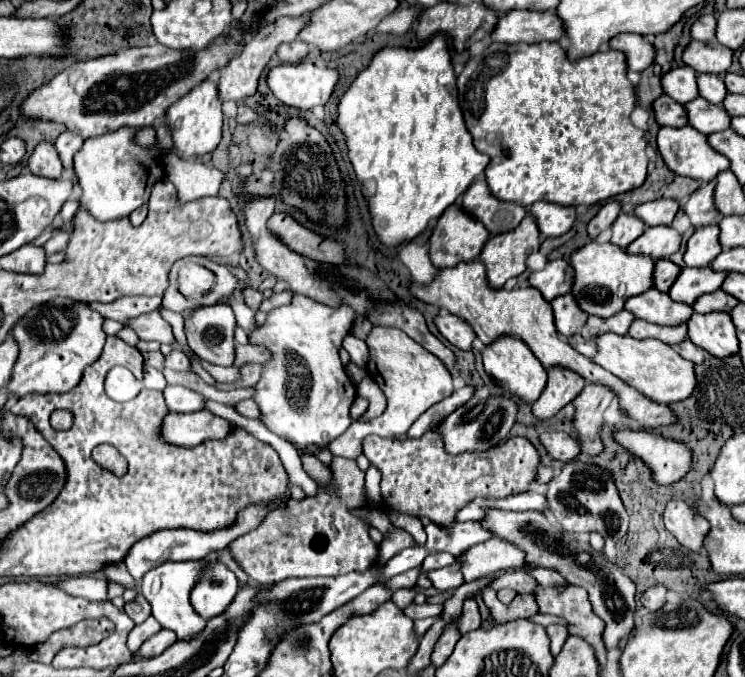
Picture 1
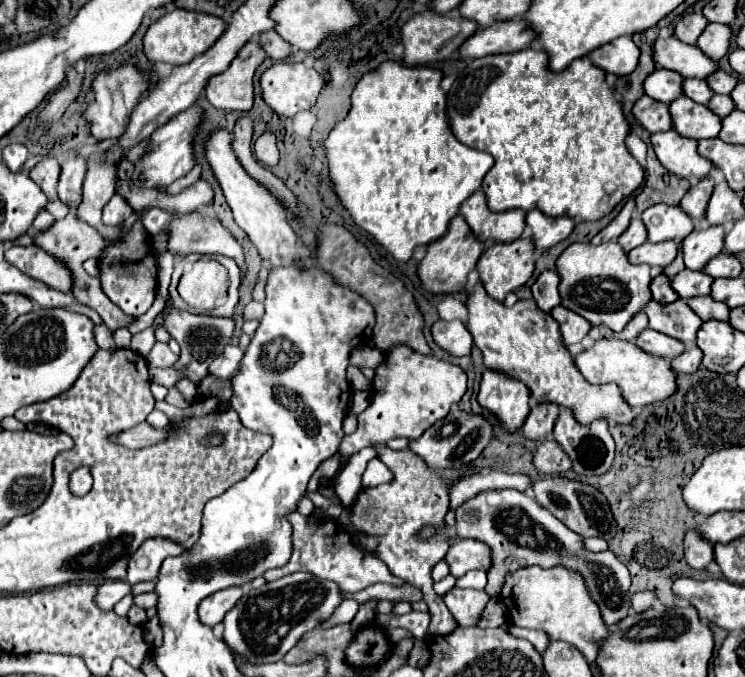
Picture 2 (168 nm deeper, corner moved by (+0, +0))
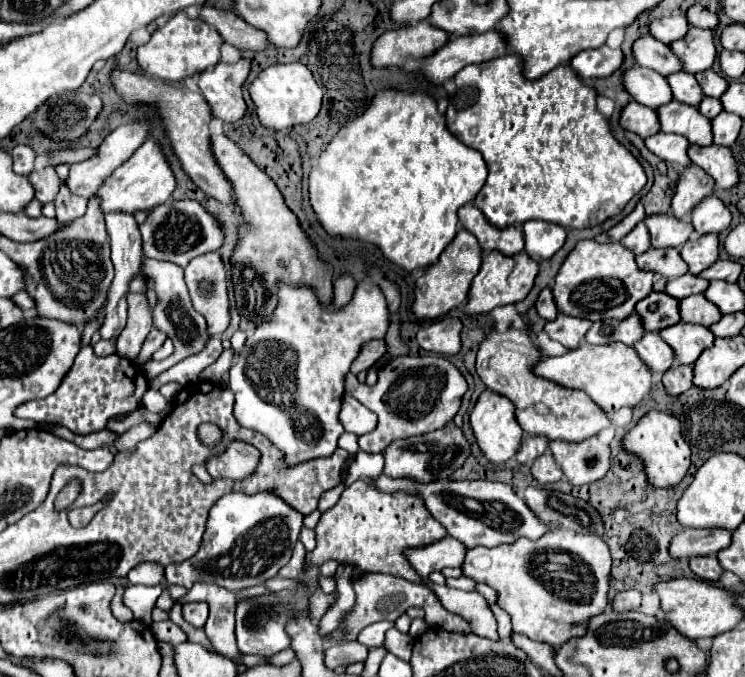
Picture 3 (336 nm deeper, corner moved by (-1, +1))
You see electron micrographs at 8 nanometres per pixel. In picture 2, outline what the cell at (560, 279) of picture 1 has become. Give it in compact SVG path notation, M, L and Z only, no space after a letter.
M544 271L538 281L532 285L532 293L536 299L536 305L544 311L550 313L554 307L560 305L560 295L558 295L558 283L560 277L554 271Z

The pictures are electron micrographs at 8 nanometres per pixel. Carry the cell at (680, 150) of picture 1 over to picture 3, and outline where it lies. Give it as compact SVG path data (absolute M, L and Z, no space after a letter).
M657 132L649 138L645 138L645 146L659 156L661 160L675 164L677 168L687 168L687 164L691 162L687 156L687 148L689 142L679 136L679 134L665 134L665 132Z

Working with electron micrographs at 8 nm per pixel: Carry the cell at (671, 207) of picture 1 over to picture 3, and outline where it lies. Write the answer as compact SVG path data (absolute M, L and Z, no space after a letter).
M655 214L647 216L643 220L649 228L651 234L651 244L653 248L669 248L669 246L679 246L689 240L693 228L691 222L679 220L671 214Z

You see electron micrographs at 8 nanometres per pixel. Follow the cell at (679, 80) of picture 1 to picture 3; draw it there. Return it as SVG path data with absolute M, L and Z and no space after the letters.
M635 66L627 70L623 82L631 98L649 108L659 108L673 100L667 80L659 72L651 72L649 68Z

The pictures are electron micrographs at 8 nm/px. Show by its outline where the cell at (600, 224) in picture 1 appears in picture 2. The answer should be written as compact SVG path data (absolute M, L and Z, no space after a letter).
M630 197L628 201L626 201L626 205L622 207L622 211L616 215L616 219L600 233L600 237L602 237L602 241L610 241L610 239L618 239L626 229L628 229L628 225L630 225L630 219L632 219L632 213L634 213L634 209L636 209L636 203L634 203L634 199Z

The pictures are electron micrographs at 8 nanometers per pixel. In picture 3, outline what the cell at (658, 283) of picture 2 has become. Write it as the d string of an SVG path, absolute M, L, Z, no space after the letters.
M651 292L635 308L647 330L661 330L681 320L679 300L667 296L665 292Z

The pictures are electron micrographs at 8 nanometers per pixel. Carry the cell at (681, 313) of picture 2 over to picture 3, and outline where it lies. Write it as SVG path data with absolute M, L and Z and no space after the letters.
M683 320L679 324L673 324L671 328L663 328L663 332L659 334L673 348L675 360L679 364L693 364L699 354L715 340L709 328L703 328L701 324L687 324Z

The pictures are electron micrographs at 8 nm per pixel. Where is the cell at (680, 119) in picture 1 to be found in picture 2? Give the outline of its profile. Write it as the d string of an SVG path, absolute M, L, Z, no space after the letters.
M640 97L632 107L632 115L648 133L660 133L672 129L668 117L670 115L668 105L654 101L650 97Z

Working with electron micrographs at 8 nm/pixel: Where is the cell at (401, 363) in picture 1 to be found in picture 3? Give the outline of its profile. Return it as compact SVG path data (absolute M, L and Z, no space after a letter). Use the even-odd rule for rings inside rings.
M435 354L393 358L379 368L379 380L375 386L360 383L351 372L345 377L345 393L357 398L379 418L373 432L359 436L359 448L365 452L383 452L383 448L387 448L391 440L419 436L443 428L457 414L465 392L467 382L463 374L447 358ZM407 376L413 376L413 380L403 382L407 380Z

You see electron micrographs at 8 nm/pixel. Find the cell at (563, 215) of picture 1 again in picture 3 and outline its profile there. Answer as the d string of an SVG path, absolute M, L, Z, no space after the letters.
M529 220L523 224L525 236L525 250L529 256L551 258L565 242L565 228L557 224L543 224L543 220Z

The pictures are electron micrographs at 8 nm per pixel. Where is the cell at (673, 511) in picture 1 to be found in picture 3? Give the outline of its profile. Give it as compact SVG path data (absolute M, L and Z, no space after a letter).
M693 556L689 560L689 566L691 570L701 578L701 580L707 580L707 582L715 582L719 580L723 568L719 566L719 560L717 556Z

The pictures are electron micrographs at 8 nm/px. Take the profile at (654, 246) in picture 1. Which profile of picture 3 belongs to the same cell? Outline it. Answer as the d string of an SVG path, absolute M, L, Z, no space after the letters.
M651 248L651 250L635 256L635 260L641 270L659 272L667 280L673 280L687 272L687 264L683 262L681 254L675 248L661 248L661 250Z

